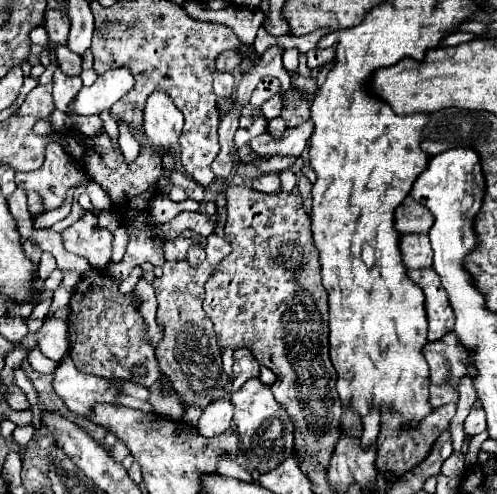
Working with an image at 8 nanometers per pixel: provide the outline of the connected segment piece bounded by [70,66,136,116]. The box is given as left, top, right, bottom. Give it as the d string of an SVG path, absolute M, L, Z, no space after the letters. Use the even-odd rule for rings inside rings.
M124 66L108 70L98 76L98 80L90 88L82 88L76 100L70 104L72 114L100 114L102 110L116 104L124 94L128 94L134 88L134 76Z

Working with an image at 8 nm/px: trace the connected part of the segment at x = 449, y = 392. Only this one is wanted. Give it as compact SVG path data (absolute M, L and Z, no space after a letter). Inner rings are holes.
M430 384L430 406L438 408L444 406L448 402L458 402L458 392L454 392L454 388L450 388L450 384L442 384L442 386L434 386Z

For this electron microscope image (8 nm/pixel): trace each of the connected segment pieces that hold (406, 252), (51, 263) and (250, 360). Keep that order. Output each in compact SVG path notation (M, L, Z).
M406 234L400 240L400 250L406 268L430 268L432 246L428 234Z
M42 252L42 260L40 260L40 270L38 270L38 274L40 274L40 278L42 280L46 280L48 276L50 276L50 272L56 268L56 260L54 260L54 256L50 254L50 252Z
M238 348L234 352L234 366L232 366L232 390L238 390L246 380L258 376L258 360L252 356L248 348Z

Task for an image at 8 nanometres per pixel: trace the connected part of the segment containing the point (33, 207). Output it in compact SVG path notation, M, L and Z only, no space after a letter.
M28 192L28 210L30 210L30 214L36 218L38 214L42 214L42 212L46 212L44 210L44 204L42 204L42 196L38 194L38 192Z

